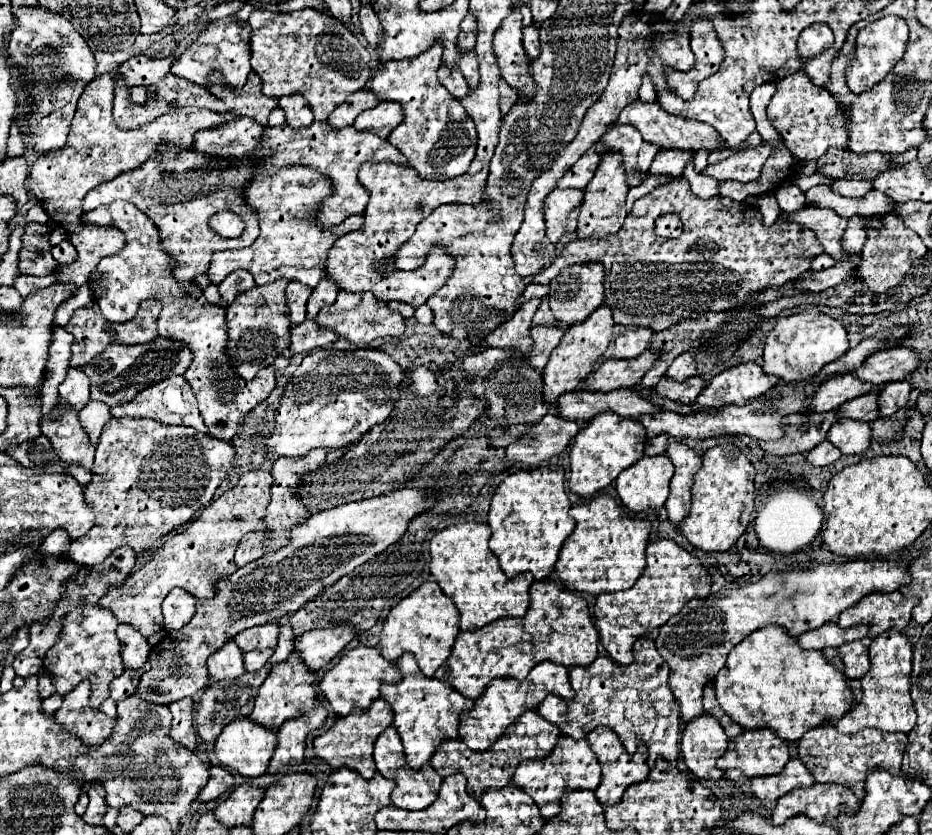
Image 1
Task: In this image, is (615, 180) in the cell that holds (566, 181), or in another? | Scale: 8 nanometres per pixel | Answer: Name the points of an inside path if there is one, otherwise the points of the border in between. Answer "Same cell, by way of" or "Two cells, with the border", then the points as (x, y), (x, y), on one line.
Two cells, with the border (583, 190), (587, 187), (587, 184), (589, 184), (589, 182), (593, 179), (593, 176), (595, 175), (597, 168), (599, 167), (600, 153)

